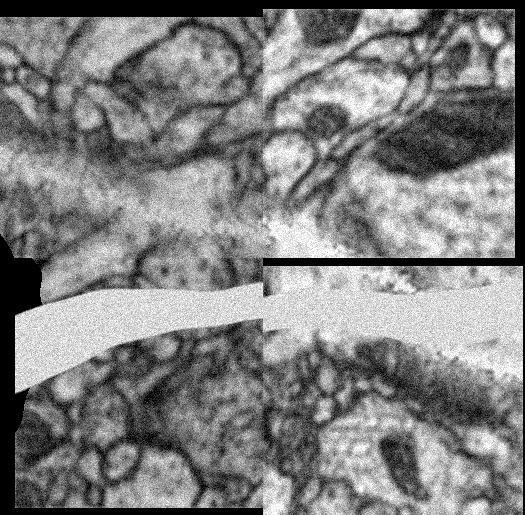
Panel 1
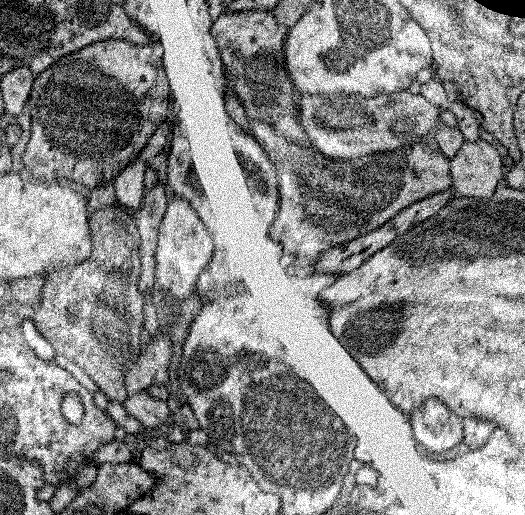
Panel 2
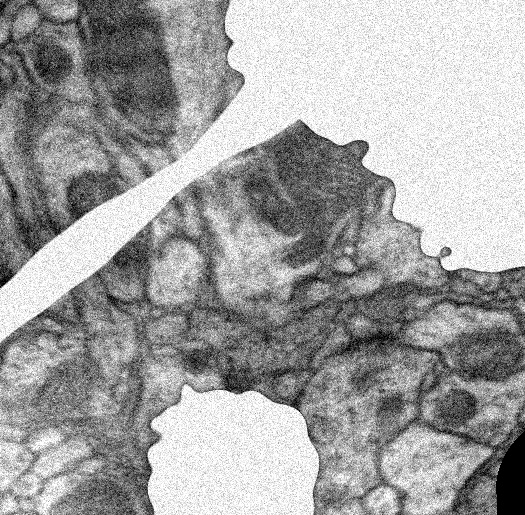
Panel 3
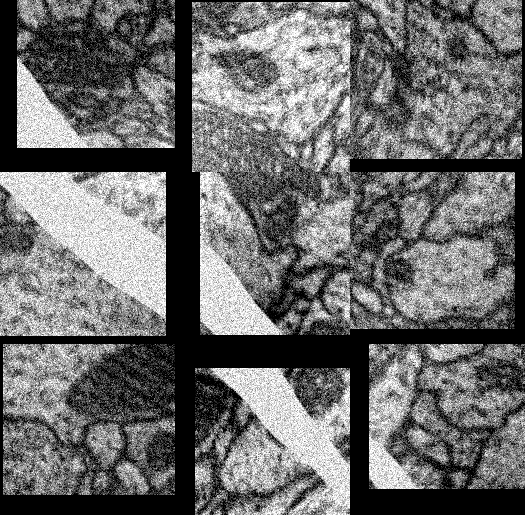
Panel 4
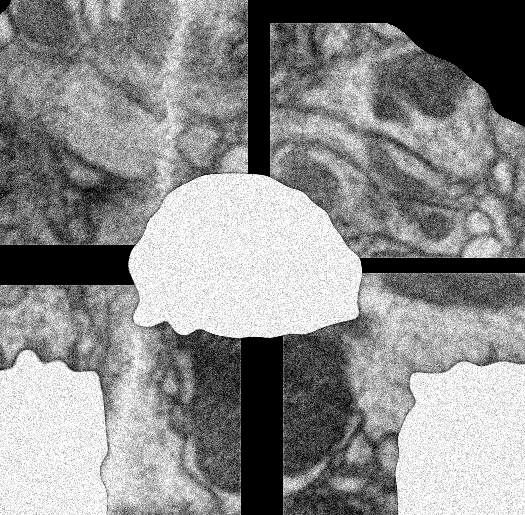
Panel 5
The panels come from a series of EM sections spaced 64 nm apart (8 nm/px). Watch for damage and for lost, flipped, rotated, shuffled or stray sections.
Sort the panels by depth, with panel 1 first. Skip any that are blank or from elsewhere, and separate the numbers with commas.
1, 4, 3, 5, 2

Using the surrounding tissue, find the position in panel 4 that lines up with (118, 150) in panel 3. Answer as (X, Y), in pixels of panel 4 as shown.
(241, 415)

